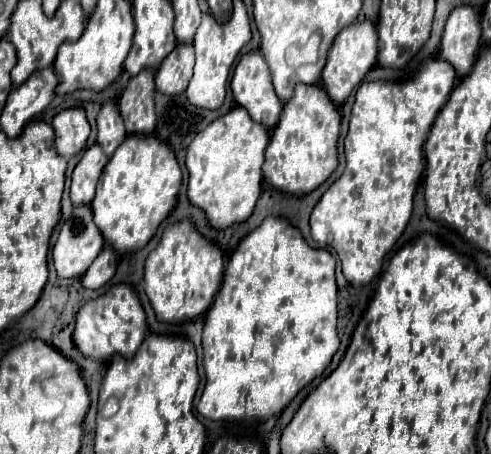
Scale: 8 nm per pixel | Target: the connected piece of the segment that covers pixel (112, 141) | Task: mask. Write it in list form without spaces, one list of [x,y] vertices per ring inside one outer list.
[[[105,102],[99,116],[97,116],[97,144],[103,148],[103,152],[111,158],[117,146],[127,138],[127,130],[123,124],[123,118],[119,116],[115,102]]]

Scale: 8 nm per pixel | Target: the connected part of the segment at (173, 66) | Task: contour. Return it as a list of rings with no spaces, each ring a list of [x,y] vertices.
[[[177,44],[155,72],[155,86],[161,94],[175,96],[185,92],[195,66],[193,44]]]

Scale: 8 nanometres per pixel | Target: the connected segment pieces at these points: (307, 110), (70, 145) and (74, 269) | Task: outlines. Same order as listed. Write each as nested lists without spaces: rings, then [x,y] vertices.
[[[297,84],[293,98],[283,106],[281,118],[273,128],[273,136],[265,152],[265,182],[291,196],[301,196],[319,188],[337,170],[339,128],[341,116],[335,104],[331,104],[327,92],[323,92],[321,86]]]
[[[69,108],[53,118],[55,148],[65,160],[79,154],[89,138],[89,122],[83,108]]]
[[[73,208],[73,220],[65,222],[53,246],[53,262],[59,278],[81,278],[103,250],[103,238],[93,224],[91,208]]]

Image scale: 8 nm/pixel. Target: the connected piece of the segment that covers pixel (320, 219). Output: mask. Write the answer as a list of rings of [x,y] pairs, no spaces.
[[[435,56],[421,64],[417,74],[407,82],[363,82],[355,94],[353,114],[349,122],[349,132],[345,136],[345,158],[347,168],[341,178],[321,196],[311,214],[311,238],[319,246],[329,246],[335,250],[343,264],[343,276],[351,286],[369,284],[383,266],[385,254],[393,248],[397,238],[403,234],[411,210],[413,198],[425,169],[423,162],[423,140],[447,102],[455,86],[455,68],[447,60]]]

